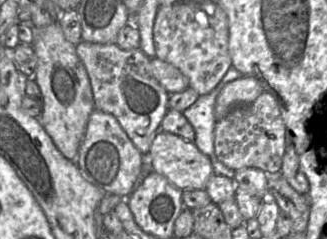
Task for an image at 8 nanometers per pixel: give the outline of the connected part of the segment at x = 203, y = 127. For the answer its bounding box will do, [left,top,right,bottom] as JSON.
[182,66,243,179]

